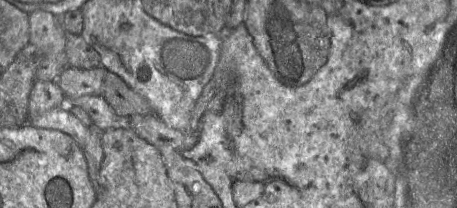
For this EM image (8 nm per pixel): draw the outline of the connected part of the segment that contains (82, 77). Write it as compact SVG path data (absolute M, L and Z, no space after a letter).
M67 65L61 71L57 83L66 95L66 98L102 95L106 71L103 66L81 69Z

